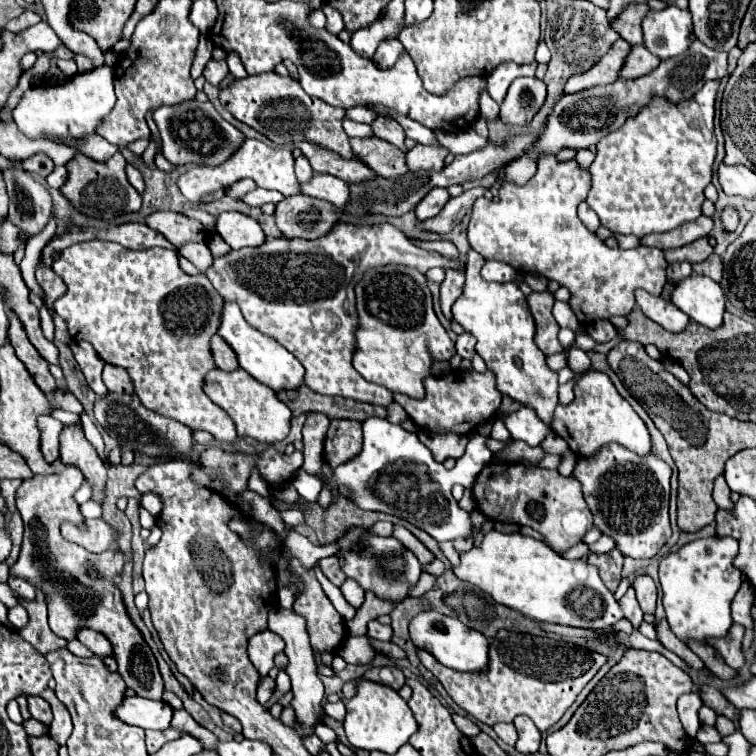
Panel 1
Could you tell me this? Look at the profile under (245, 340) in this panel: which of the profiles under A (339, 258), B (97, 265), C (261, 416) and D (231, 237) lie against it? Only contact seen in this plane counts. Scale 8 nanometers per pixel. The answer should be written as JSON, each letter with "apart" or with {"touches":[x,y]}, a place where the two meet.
{"A":{"touches":[270,336]},"B":{"touches":[219,319]},"C":{"touches":[257,379]},"D":"apart"}

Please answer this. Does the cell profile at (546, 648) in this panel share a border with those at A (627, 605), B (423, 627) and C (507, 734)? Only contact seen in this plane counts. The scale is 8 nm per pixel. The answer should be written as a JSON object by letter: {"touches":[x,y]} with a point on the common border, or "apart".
{"A":"apart","B":{"touches":[456,669]},"C":{"touches":[502,722]}}

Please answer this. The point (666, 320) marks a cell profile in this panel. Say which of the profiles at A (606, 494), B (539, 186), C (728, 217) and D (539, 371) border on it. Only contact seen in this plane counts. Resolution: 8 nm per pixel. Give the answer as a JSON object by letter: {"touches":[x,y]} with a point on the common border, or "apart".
{"A":"apart","B":{"touches":[645,291]},"C":"apart","D":"apart"}

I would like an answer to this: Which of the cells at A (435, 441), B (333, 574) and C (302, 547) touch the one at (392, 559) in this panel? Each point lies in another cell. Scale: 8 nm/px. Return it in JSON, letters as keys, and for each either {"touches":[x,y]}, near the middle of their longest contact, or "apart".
{"A":"apart","B":{"touches":[341,566]},"C":{"touches":[338,545]}}

